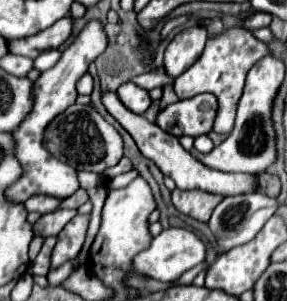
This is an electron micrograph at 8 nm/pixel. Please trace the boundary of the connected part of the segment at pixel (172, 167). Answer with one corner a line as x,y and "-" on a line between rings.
113,92
103,94
103,104
105,104
107,112
133,136
133,140
137,142
137,146
143,152
143,156
147,156
149,160
153,160
165,176
173,178
175,184
177,184
177,188
181,188
181,190
199,188
199,190
205,190
205,192
215,192
219,196
235,196
235,194
251,194
251,192
257,192
259,186
257,186
257,176
255,174
221,172
221,170
215,170
215,168
205,166
203,162
199,162
191,152
187,152
179,144
179,138
177,136
167,134
165,130
159,130
157,124
145,120
143,116
133,114
129,108
125,108
121,104
121,100
117,98
117,94
113,94

